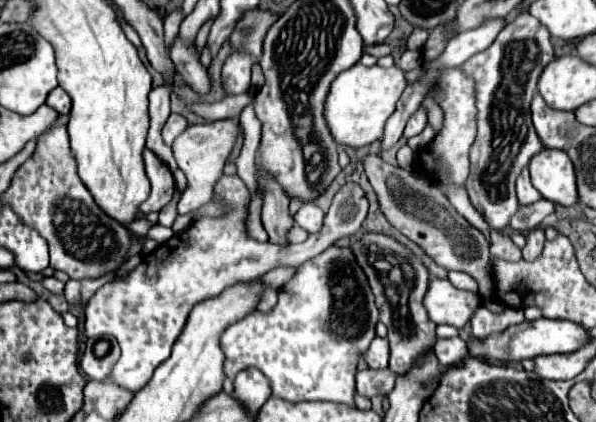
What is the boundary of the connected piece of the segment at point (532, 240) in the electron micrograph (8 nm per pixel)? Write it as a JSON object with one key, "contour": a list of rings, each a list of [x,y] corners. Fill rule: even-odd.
{"contour":[[[539,225],[531,229],[527,235],[527,243],[523,247],[523,259],[535,259],[535,255],[541,255],[543,243],[545,243],[545,233],[543,233],[543,225]]]}

